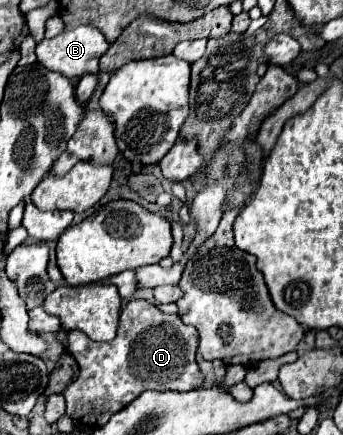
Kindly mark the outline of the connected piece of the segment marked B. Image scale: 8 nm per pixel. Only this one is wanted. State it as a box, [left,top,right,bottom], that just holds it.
[37,26,109,78]

